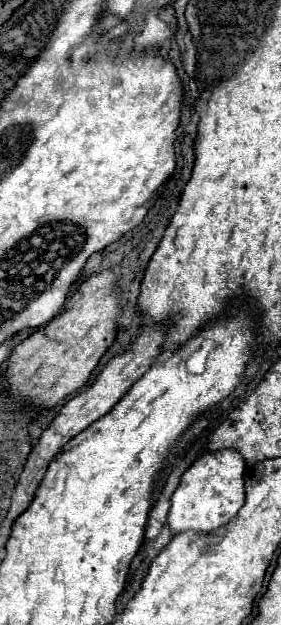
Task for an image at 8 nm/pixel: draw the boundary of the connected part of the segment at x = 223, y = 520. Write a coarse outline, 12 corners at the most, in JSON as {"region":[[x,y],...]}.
{"region":[[203,454],[167,514],[171,534],[211,532],[243,506],[245,462]]}

